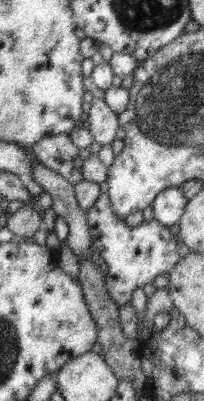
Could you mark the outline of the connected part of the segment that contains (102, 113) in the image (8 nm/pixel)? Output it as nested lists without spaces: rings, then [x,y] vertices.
[[[94,98],[91,102],[87,128],[91,132],[95,143],[111,145],[119,131],[118,114],[115,113],[101,98]]]

